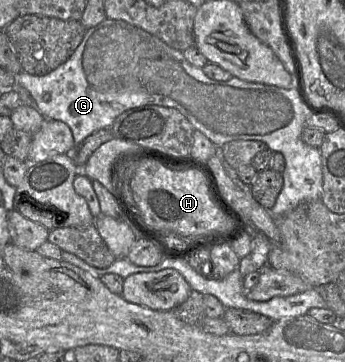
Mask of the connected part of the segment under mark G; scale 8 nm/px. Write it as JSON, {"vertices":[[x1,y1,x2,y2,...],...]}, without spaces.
{"vertices":[[106,18,98,25,88,28,72,55,53,71,42,76,22,71,16,76,16,84,26,88,36,103,38,111,46,118,58,120,72,131,75,146,93,132,111,128,123,112,144,105,172,107,180,111,195,130,202,132,215,146,222,147,233,140,258,140,273,152,280,152,285,159,282,172,283,186,274,206,269,210,277,219,292,211,302,202,322,200,323,173,319,147,302,140,307,113,295,87,280,88,238,77,228,81,216,81,205,75,202,68,191,65,183,52,176,50,156,36,122,20]]}

